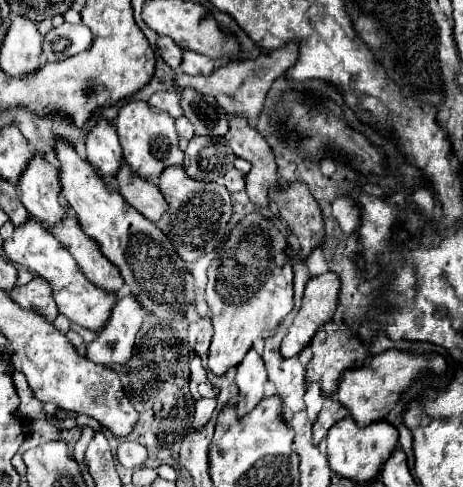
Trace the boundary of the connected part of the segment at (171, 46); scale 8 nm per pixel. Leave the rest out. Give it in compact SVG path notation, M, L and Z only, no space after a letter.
M159 37L157 39L157 51L159 51L161 59L165 63L169 63L173 69L177 69L181 65L181 53L183 53L183 49L175 41L171 41L169 37Z

